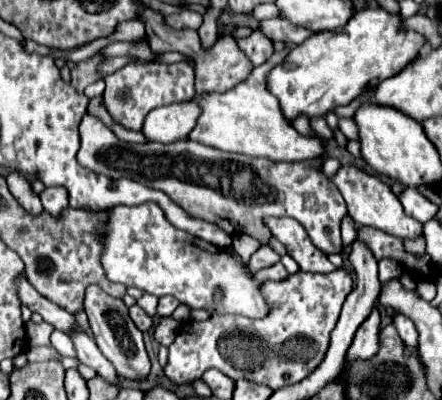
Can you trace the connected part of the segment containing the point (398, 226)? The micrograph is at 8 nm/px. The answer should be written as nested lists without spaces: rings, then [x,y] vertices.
[[[341,166],[331,182],[337,184],[339,192],[343,194],[343,198],[347,202],[349,216],[355,220],[357,226],[361,226],[361,224],[363,226],[373,226],[373,228],[379,228],[379,230],[383,230],[391,236],[401,238],[401,240],[417,240],[417,238],[423,236],[423,224],[405,216],[397,196],[377,176],[371,176],[371,174],[355,168],[355,166]]]

